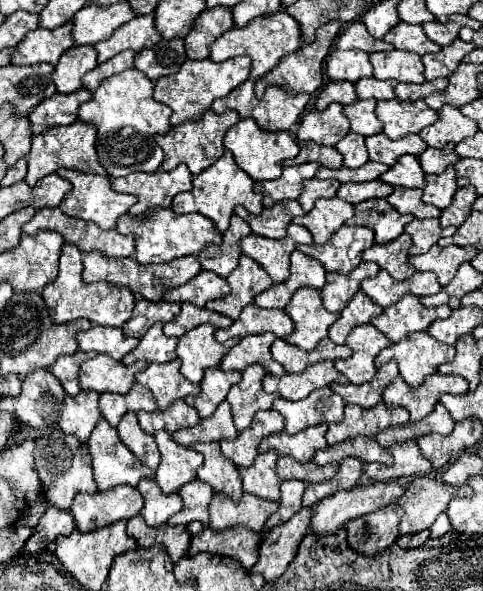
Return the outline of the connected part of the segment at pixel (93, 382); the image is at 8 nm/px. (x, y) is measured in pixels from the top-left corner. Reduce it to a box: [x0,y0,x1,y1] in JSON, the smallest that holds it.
[80,354,148,394]

